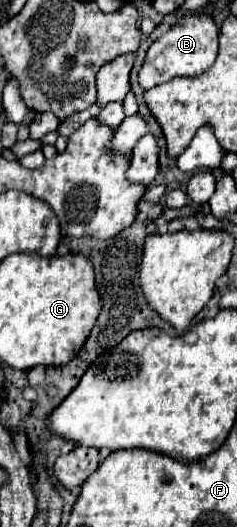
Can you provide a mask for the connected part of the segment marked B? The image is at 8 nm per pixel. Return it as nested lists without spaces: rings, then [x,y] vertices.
[[[185,16],[175,26],[171,26],[161,38],[157,38],[145,58],[145,64],[139,70],[139,84],[143,90],[149,90],[157,84],[163,84],[177,76],[197,76],[213,66],[217,56],[217,36],[219,28],[211,16]]]

